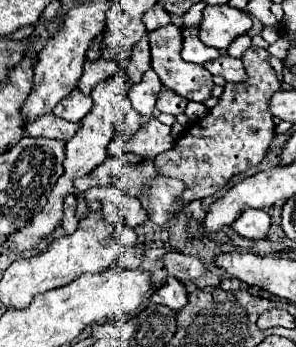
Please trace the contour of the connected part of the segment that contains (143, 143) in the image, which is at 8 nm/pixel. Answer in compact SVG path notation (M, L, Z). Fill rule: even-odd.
M149 121L143 125L129 141L117 141L117 137L109 143L109 153L137 153L141 157L155 157L175 145L171 137L171 127L163 125L161 121Z

